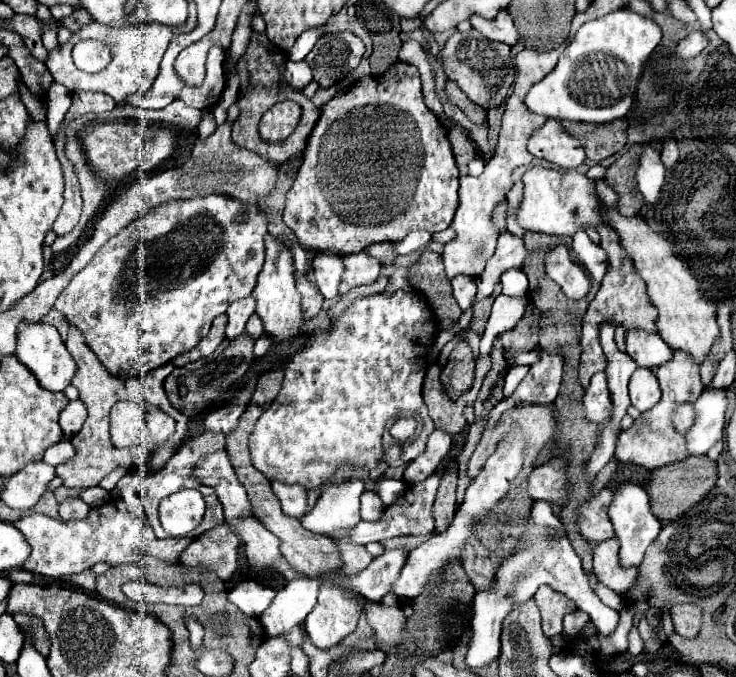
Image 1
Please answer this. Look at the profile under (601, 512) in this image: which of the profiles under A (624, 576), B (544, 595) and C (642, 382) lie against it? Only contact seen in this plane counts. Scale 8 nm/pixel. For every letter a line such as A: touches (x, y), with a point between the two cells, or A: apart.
A: touches (604, 539)
B: apart
C: apart

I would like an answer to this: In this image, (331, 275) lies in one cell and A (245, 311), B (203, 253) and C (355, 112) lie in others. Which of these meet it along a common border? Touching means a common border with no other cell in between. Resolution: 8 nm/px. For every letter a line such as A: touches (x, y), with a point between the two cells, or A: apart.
A: apart
B: apart
C: touches (327, 254)

